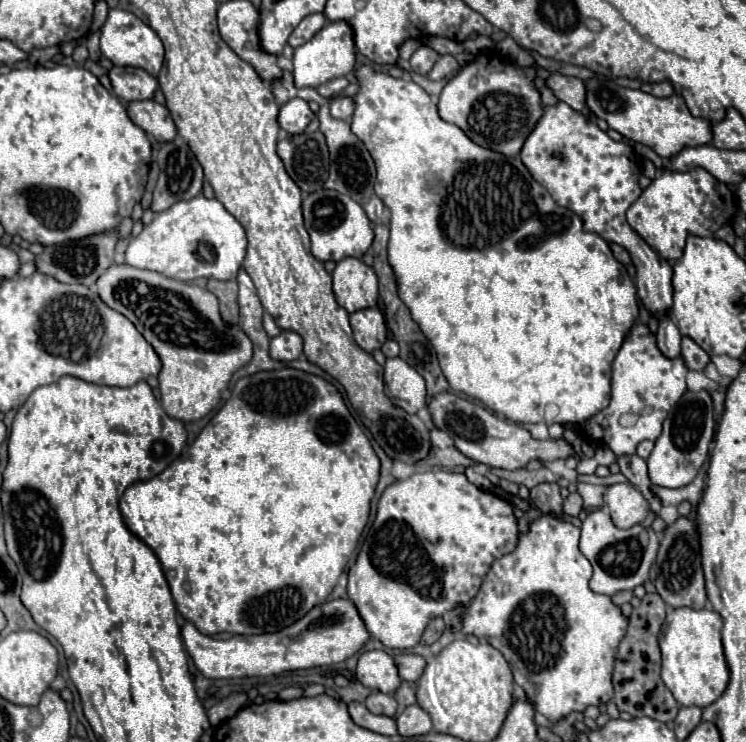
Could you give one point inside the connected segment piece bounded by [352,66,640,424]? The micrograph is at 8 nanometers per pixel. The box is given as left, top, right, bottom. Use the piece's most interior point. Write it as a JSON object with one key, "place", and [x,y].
{"place":[524,309]}

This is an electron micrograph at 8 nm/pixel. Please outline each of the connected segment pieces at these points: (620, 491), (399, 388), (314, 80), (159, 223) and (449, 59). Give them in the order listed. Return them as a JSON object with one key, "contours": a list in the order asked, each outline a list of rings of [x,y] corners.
{"contours":[[[[630,482],[608,486],[604,500],[608,504],[612,522],[618,528],[630,528],[634,524],[640,524],[650,512],[646,498]]],[[[402,358],[386,360],[384,392],[396,406],[406,410],[408,414],[416,414],[428,404],[424,378],[412,366],[408,366]]],[[[328,22],[312,40],[298,46],[294,50],[294,82],[298,88],[304,86],[320,86],[334,78],[346,76],[356,68],[356,46],[354,46],[354,30],[348,22]]],[[[202,194],[186,200],[186,202],[176,202],[172,208],[156,214],[152,224],[144,226],[140,236],[132,238],[126,250],[126,264],[142,270],[152,270],[158,272],[166,278],[174,280],[194,280],[194,278],[216,278],[216,280],[236,280],[236,274],[242,266],[242,260],[246,256],[246,234],[240,222],[226,212],[226,208],[216,200],[208,200]]],[[[446,54],[446,56],[440,56],[440,58],[438,58],[438,62],[436,62],[434,68],[430,70],[428,78],[430,78],[430,80],[442,80],[442,78],[450,76],[454,70],[458,70],[458,62],[456,62],[454,56]]]]}

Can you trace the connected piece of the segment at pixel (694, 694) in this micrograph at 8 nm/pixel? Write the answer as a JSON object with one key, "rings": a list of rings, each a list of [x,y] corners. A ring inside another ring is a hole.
{"rings":[[[668,608],[660,632],[662,682],[674,694],[680,706],[706,708],[716,702],[730,682],[730,670],[722,648],[722,618],[714,610]]]}

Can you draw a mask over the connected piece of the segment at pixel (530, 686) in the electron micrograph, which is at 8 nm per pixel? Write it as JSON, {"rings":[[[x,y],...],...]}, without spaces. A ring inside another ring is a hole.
{"rings":[[[544,514],[530,524],[530,532],[520,536],[514,552],[498,558],[476,598],[466,606],[462,634],[486,640],[500,650],[512,668],[514,682],[526,694],[528,702],[544,714],[552,724],[570,712],[584,712],[588,706],[604,706],[614,696],[612,670],[616,662],[618,642],[626,636],[628,616],[606,594],[590,590],[590,560],[578,550],[580,528],[560,518]]]}

